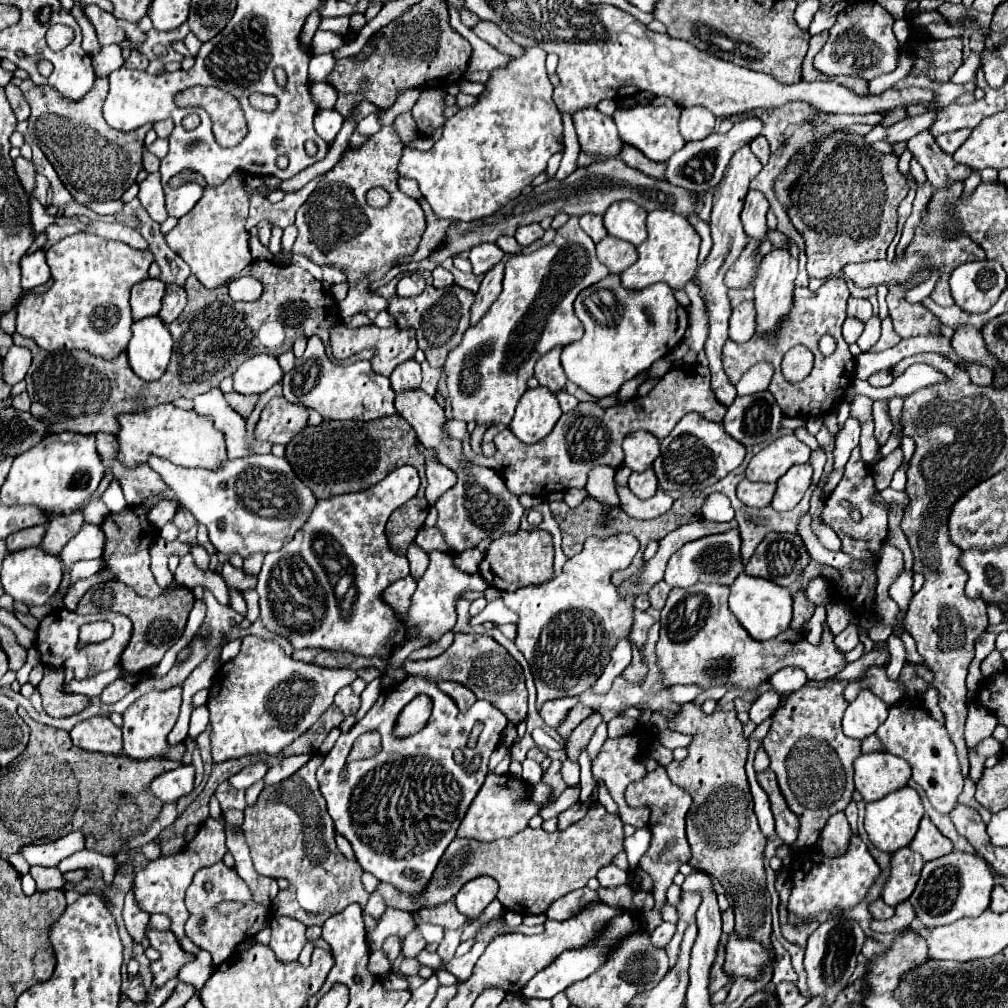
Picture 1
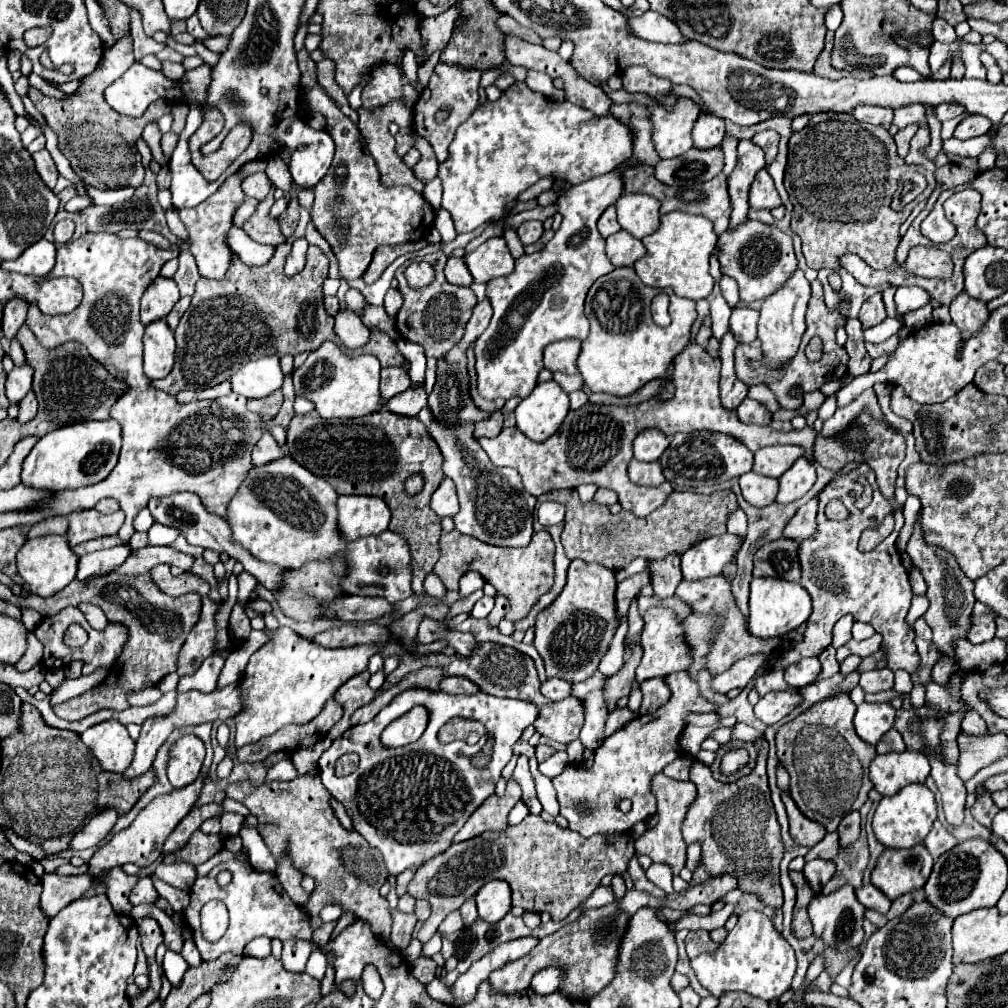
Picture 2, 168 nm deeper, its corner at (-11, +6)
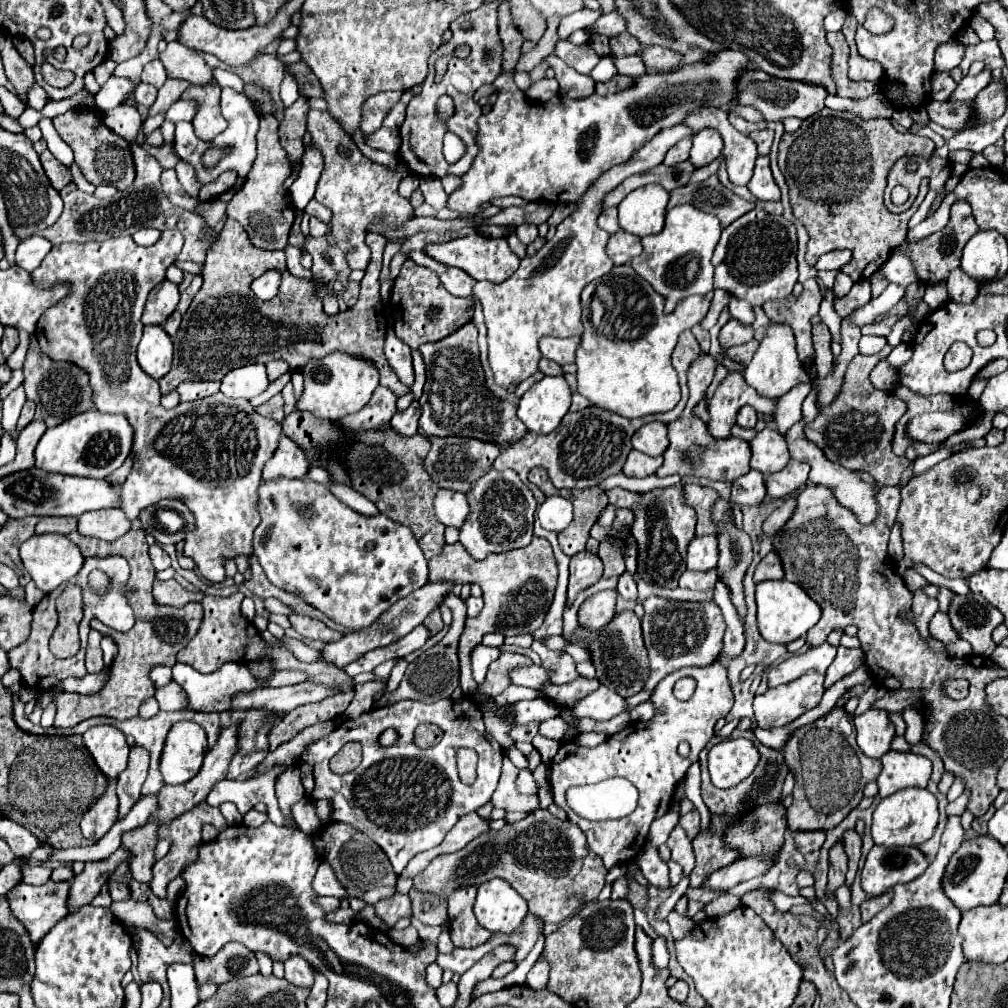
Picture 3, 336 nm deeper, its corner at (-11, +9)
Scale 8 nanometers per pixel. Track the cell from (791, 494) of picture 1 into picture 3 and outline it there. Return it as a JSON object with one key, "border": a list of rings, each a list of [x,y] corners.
{"border":[[[790,460],[784,470],[776,472],[776,474],[772,474],[772,476],[768,476],[764,480],[766,494],[770,498],[782,498],[782,496],[790,494],[792,490],[796,490],[796,488],[806,484],[808,472],[810,472],[808,464],[798,462],[798,460]]]}

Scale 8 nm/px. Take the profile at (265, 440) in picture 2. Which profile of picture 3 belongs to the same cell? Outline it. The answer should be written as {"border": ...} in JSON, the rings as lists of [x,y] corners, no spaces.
{"border":[[[282,436],[280,438],[280,446],[274,452],[274,456],[266,462],[264,466],[264,480],[276,480],[276,478],[306,478],[310,468],[310,462],[304,454],[304,450],[300,450],[300,446],[296,446],[296,442],[292,442],[290,438]]]}

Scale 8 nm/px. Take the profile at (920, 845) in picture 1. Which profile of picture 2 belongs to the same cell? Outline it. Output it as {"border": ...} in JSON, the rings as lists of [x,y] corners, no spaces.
{"border":[[[938,819],[934,821],[932,831],[930,831],[928,837],[924,839],[924,845],[928,847],[928,851],[930,851],[930,855],[932,855],[934,859],[938,859],[942,853],[950,851],[956,843],[958,843],[956,837],[954,837]]]}

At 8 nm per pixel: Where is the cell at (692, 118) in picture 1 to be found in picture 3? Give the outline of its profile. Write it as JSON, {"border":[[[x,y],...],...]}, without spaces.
{"border":[[[704,128],[692,138],[692,150],[690,150],[690,162],[696,168],[708,166],[722,154],[722,138],[716,130]]]}

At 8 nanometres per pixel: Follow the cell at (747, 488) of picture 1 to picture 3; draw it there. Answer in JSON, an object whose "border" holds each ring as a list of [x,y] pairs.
{"border":[[[750,470],[748,474],[744,474],[744,476],[740,476],[738,480],[732,482],[730,502],[734,502],[734,504],[756,506],[756,504],[760,504],[764,500],[764,496],[766,496],[764,478],[756,470]]]}

